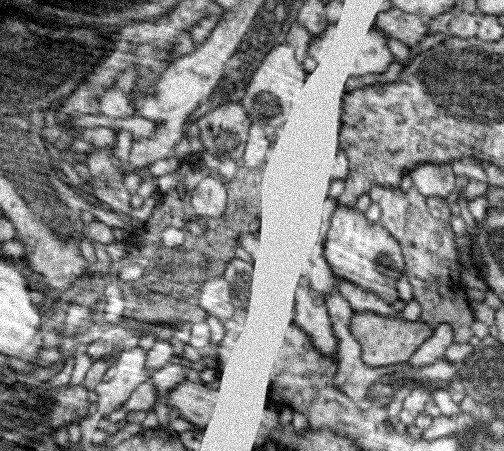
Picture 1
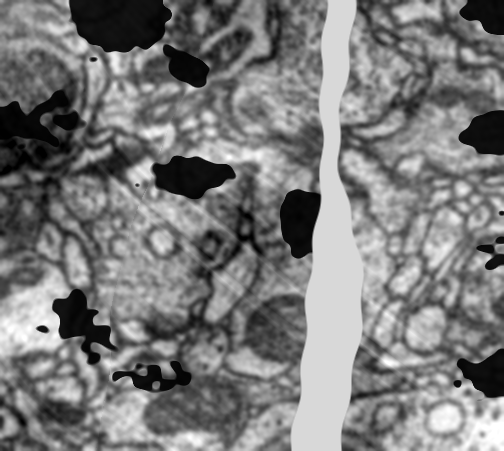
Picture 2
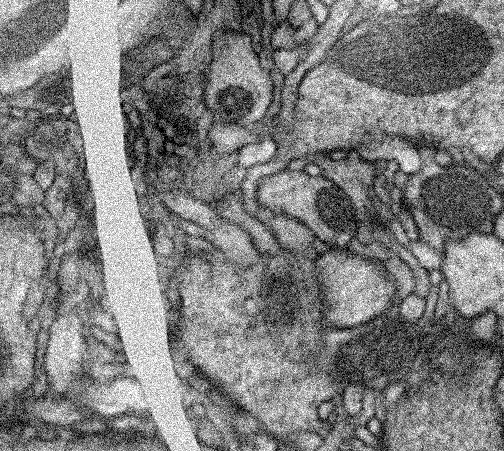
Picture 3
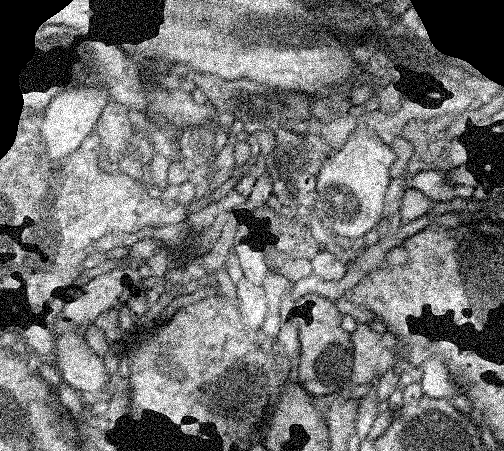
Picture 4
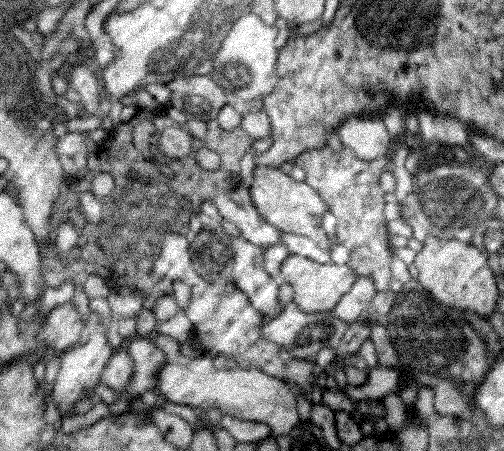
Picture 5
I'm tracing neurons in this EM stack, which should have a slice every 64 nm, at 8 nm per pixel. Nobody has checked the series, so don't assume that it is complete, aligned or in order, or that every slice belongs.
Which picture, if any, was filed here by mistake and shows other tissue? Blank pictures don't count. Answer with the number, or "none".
2

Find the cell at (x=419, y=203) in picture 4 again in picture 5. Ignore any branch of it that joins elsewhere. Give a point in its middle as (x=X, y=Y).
(x=304, y=0)

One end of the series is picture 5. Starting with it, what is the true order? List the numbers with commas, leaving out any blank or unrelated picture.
5, 1, 3, 4

